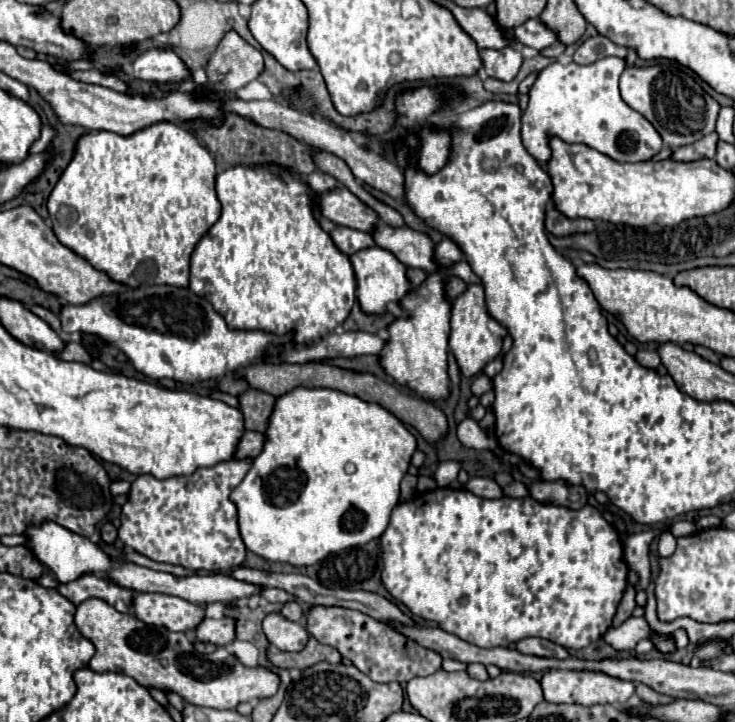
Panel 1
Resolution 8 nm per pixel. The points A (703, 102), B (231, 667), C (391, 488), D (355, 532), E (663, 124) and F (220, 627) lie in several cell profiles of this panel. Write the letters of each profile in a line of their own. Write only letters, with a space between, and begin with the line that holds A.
A E
B
C D
F

